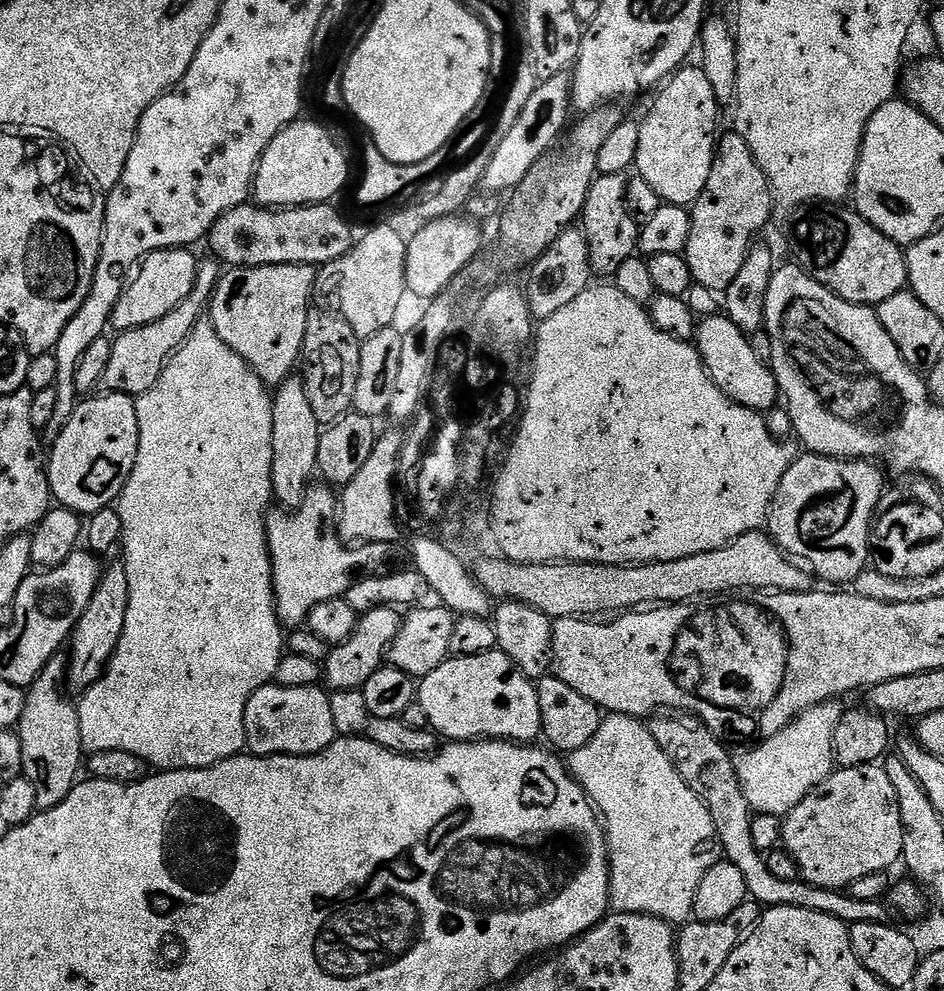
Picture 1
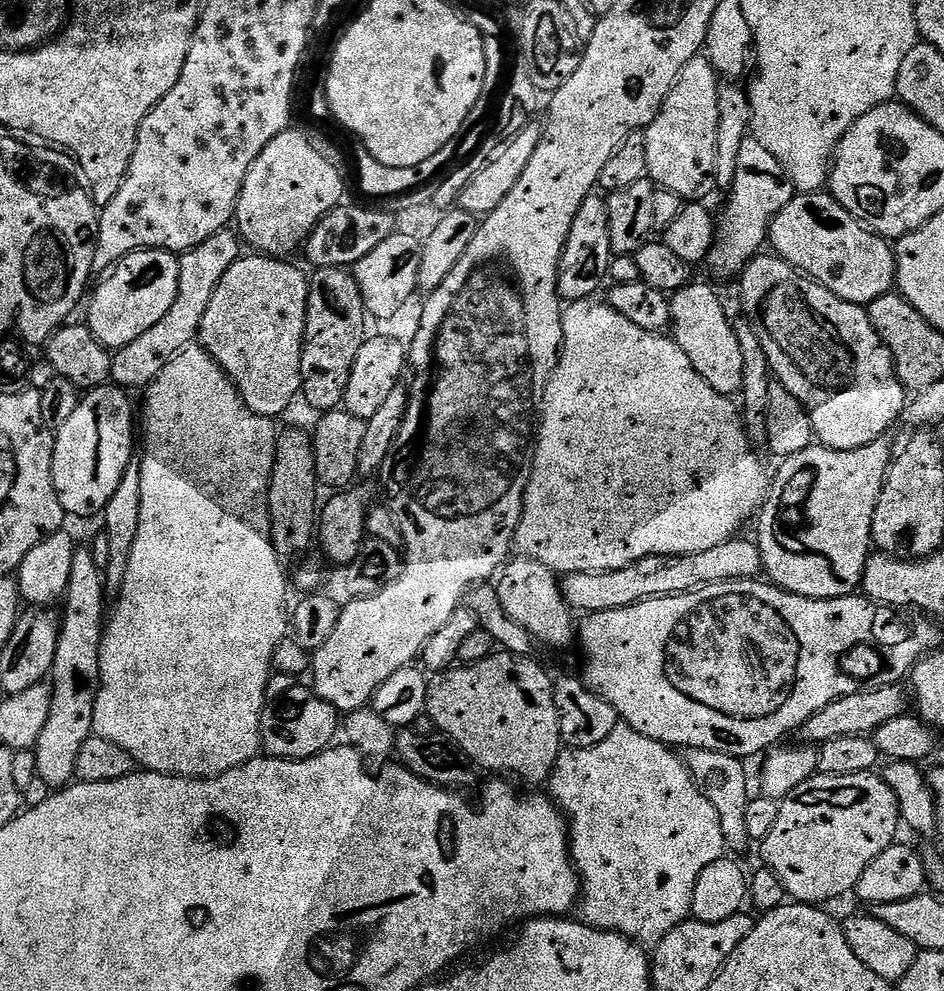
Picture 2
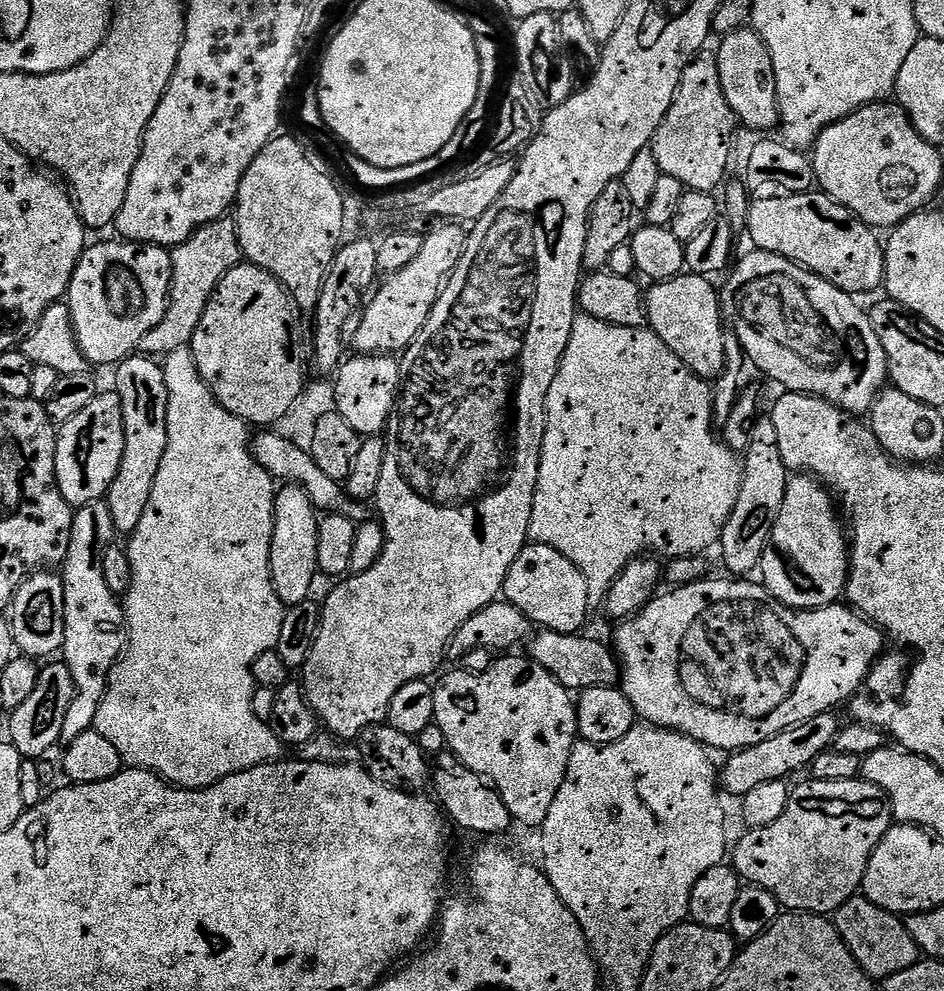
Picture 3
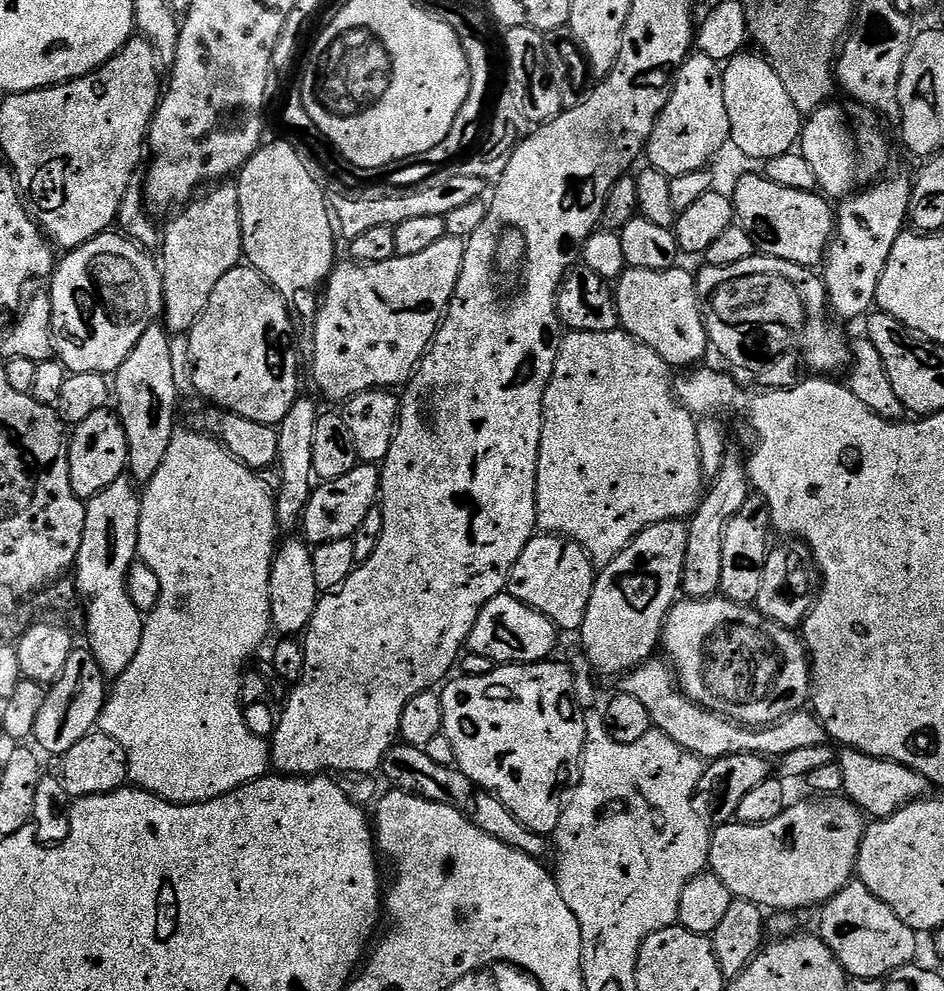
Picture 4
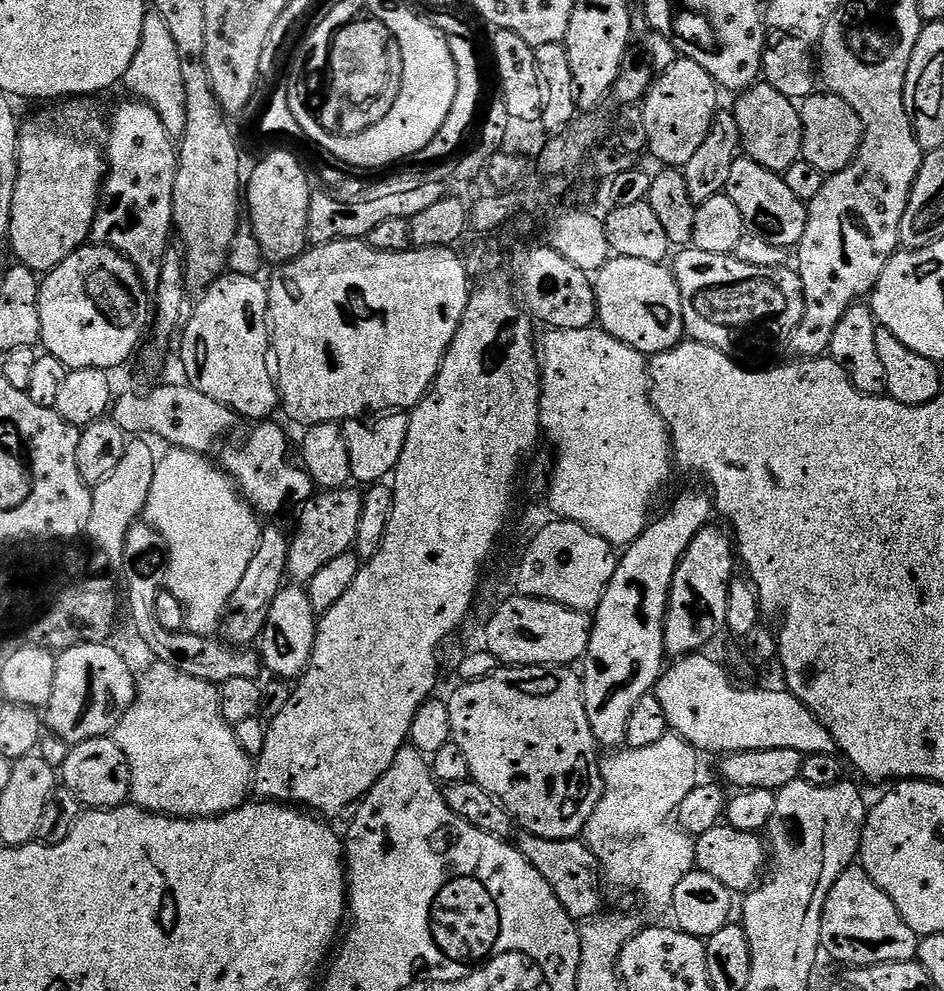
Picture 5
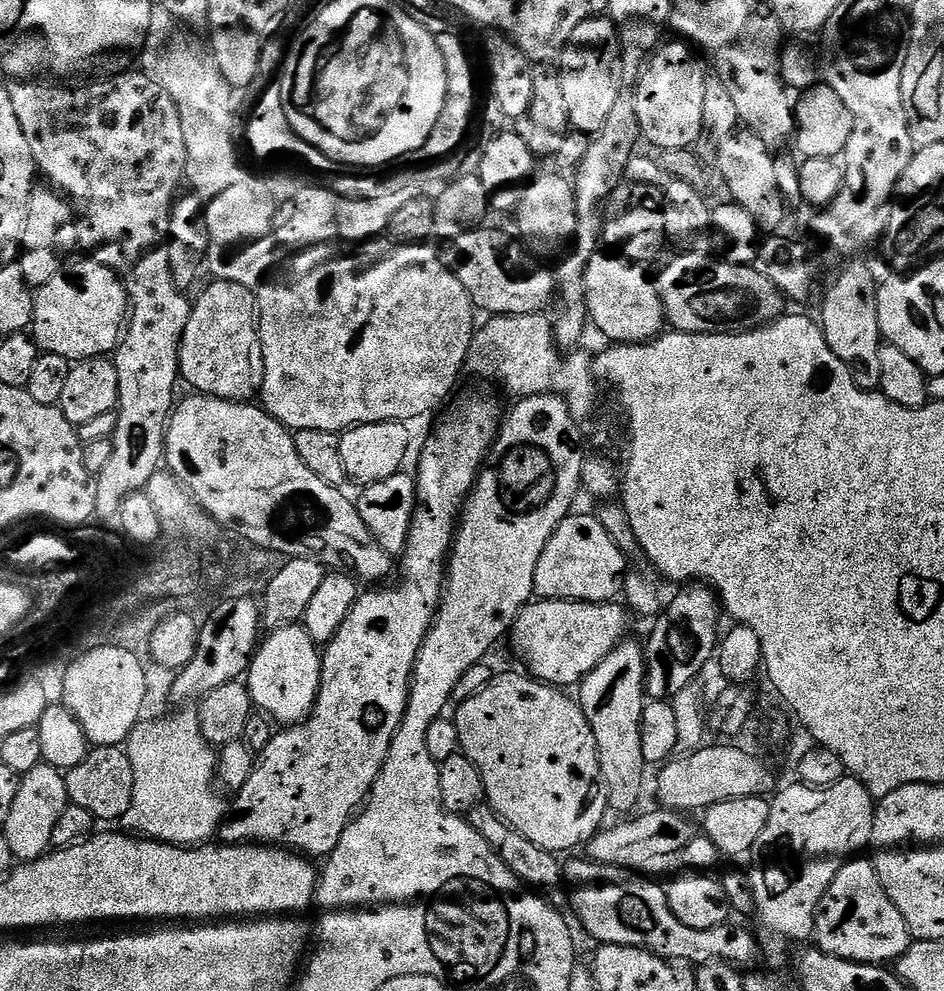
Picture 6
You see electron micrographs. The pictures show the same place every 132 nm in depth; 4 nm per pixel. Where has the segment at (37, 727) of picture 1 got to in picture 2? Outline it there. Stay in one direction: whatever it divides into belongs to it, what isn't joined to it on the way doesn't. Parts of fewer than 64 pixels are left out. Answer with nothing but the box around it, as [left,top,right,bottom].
[34,547,106,790]

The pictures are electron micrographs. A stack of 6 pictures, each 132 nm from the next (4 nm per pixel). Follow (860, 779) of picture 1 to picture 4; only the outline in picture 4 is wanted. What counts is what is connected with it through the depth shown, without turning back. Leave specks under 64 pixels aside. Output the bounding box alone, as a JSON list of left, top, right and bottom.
[708,794,866,914]

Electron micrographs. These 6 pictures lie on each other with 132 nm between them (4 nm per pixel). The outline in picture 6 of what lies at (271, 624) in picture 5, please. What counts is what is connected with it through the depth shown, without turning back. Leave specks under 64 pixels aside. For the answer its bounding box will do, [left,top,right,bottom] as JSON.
[246,623,321,726]

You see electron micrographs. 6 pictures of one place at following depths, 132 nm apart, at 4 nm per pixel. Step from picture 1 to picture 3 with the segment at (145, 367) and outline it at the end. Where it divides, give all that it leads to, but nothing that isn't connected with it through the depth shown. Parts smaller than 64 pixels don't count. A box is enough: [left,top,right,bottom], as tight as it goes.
[139,218,241,358]

